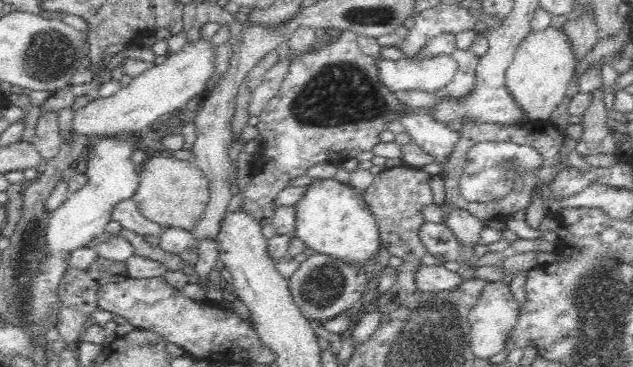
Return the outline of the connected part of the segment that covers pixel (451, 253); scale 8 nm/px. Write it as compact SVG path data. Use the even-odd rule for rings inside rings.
M422 223L418 237L426 251L434 257L443 257L445 261L464 261L472 257L472 250L464 248L452 230L444 223Z

